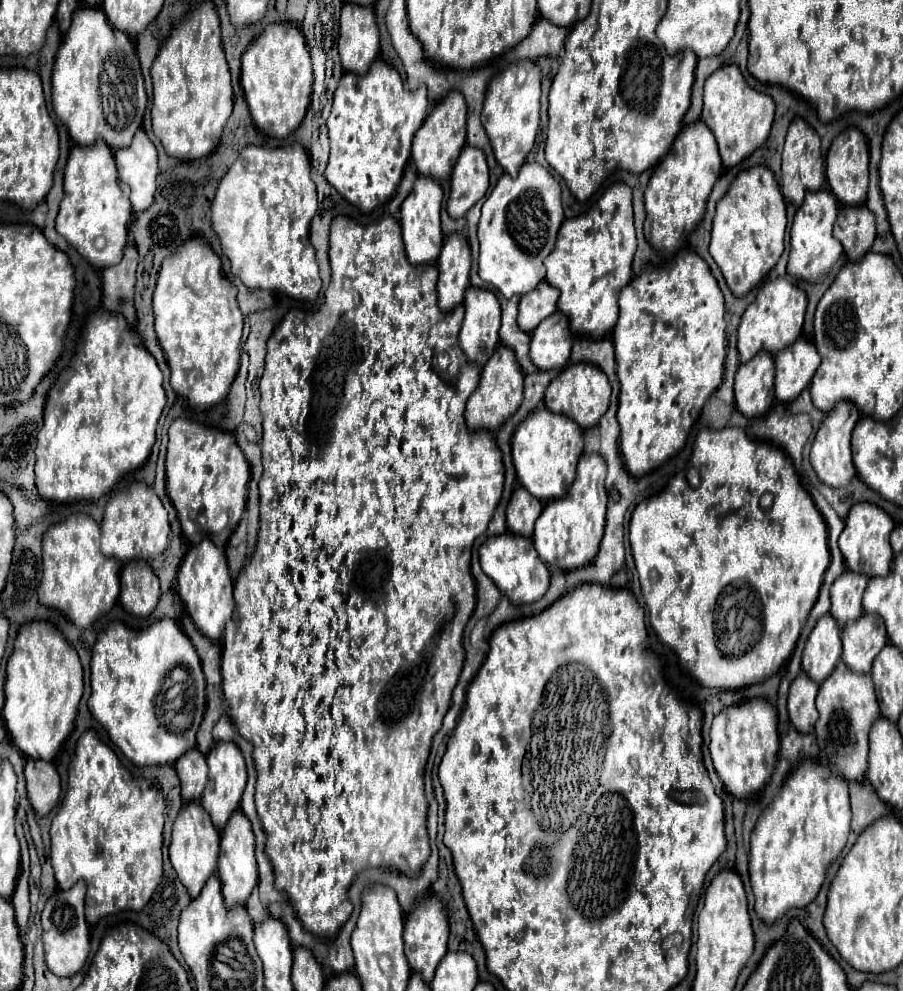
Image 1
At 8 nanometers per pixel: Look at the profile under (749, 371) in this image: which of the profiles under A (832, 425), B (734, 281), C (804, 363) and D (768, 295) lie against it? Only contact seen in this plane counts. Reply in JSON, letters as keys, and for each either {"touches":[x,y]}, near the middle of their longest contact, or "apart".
{"A":"apart","B":"apart","C":{"touches":[774,379]},"D":{"touches":[756,354]}}

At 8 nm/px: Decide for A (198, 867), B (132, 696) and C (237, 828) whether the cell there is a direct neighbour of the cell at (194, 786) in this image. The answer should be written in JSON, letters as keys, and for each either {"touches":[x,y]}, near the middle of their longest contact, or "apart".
{"A":{"touches":[191,800]},"B":{"touches":[183,755]},"C":"apart"}

